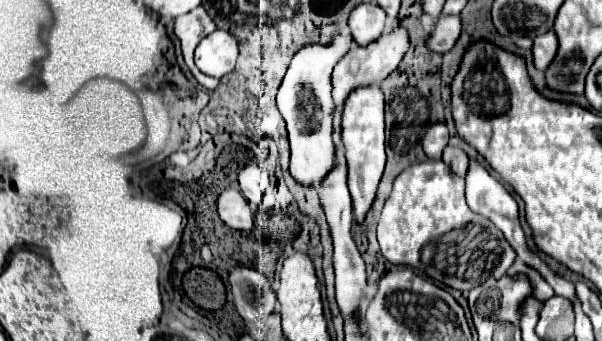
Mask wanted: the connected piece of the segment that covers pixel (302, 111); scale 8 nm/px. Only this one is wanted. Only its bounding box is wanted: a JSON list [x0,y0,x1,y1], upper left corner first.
[278,35,352,185]

